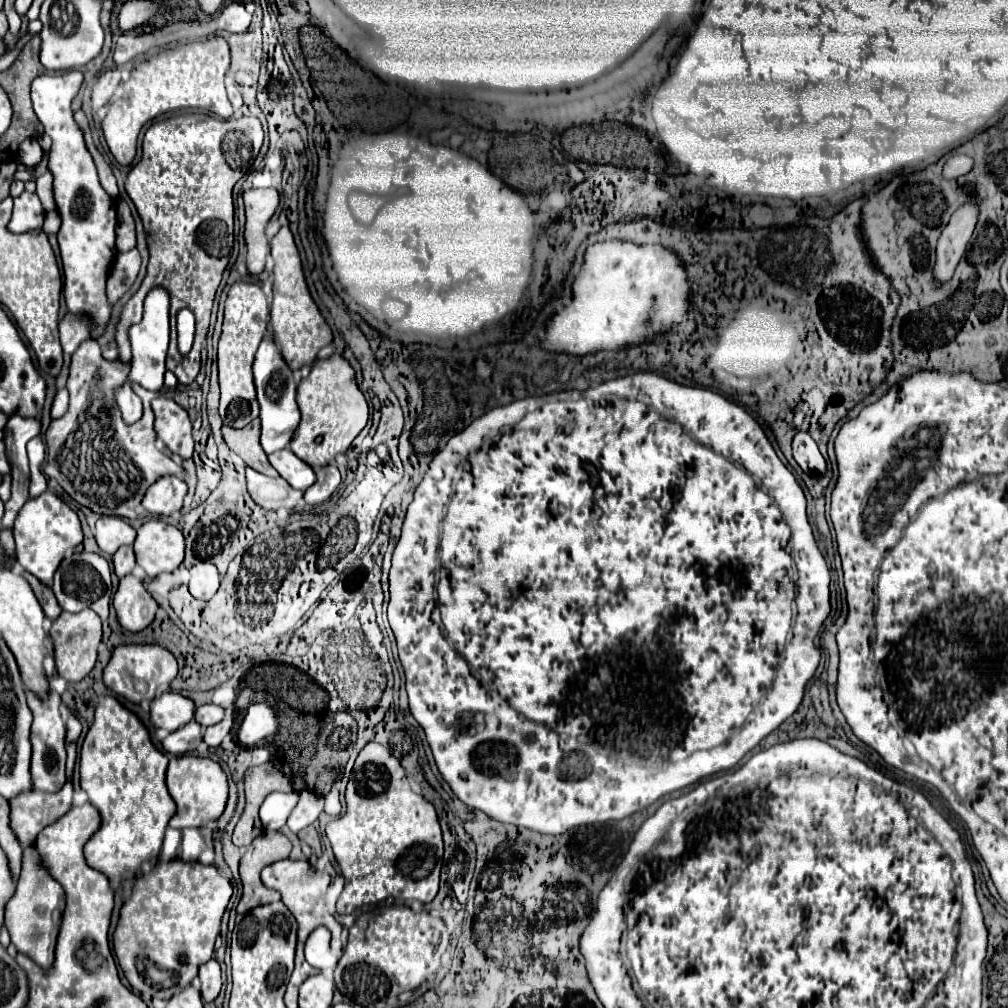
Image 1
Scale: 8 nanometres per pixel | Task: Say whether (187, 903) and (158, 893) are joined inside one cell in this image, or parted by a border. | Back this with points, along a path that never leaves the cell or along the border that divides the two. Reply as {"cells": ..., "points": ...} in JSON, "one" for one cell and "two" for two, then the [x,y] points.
{"cells":"one","points":[[173,895]]}

